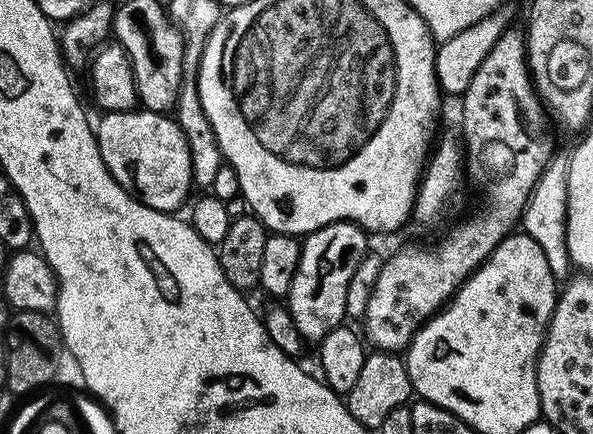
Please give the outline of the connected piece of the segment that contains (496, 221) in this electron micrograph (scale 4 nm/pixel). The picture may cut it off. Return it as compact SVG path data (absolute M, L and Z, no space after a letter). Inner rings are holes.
M517 30L506 31L502 34L502 38L498 38L498 42L494 42L494 50L490 50L490 54L486 54L486 58L482 61L482 66L478 66L478 70L474 73L474 78L470 81L470 86L466 86L463 97L459 101L459 104L461 103L460 128L464 131L464 136L462 135L462 147L466 153L466 172L469 177L472 175L473 182L480 187L480 192L484 195L484 205L482 205L473 216L468 216L461 224L454 225L437 244L408 244L405 248L398 249L389 260L387 257L387 259L381 263L380 269L378 270L378 282L374 282L374 290L370 294L370 302L366 302L366 310L362 317L362 323L364 323L364 328L362 327L363 339L367 341L373 349L397 354L403 353L405 349L407 349L408 343L412 341L412 335L420 329L420 325L423 324L424 321L429 320L430 317L435 316L436 313L456 295L456 291L464 285L465 280L488 259L488 255L490 255L506 237L513 235L515 228L512 227L514 227L515 224L517 227L517 225L521 223L524 209L528 204L528 199L531 197L535 184L538 183L540 175L544 172L544 168L547 167L549 160L554 156L551 138L548 136L532 136L530 130L536 129L537 126L542 125L544 122L543 118L539 116L542 110L542 101L540 97L536 95L536 89L532 82L532 73L528 70L528 45L526 43L525 33L523 31L516 31ZM524 112L528 112L528 126L530 129L524 125Z

